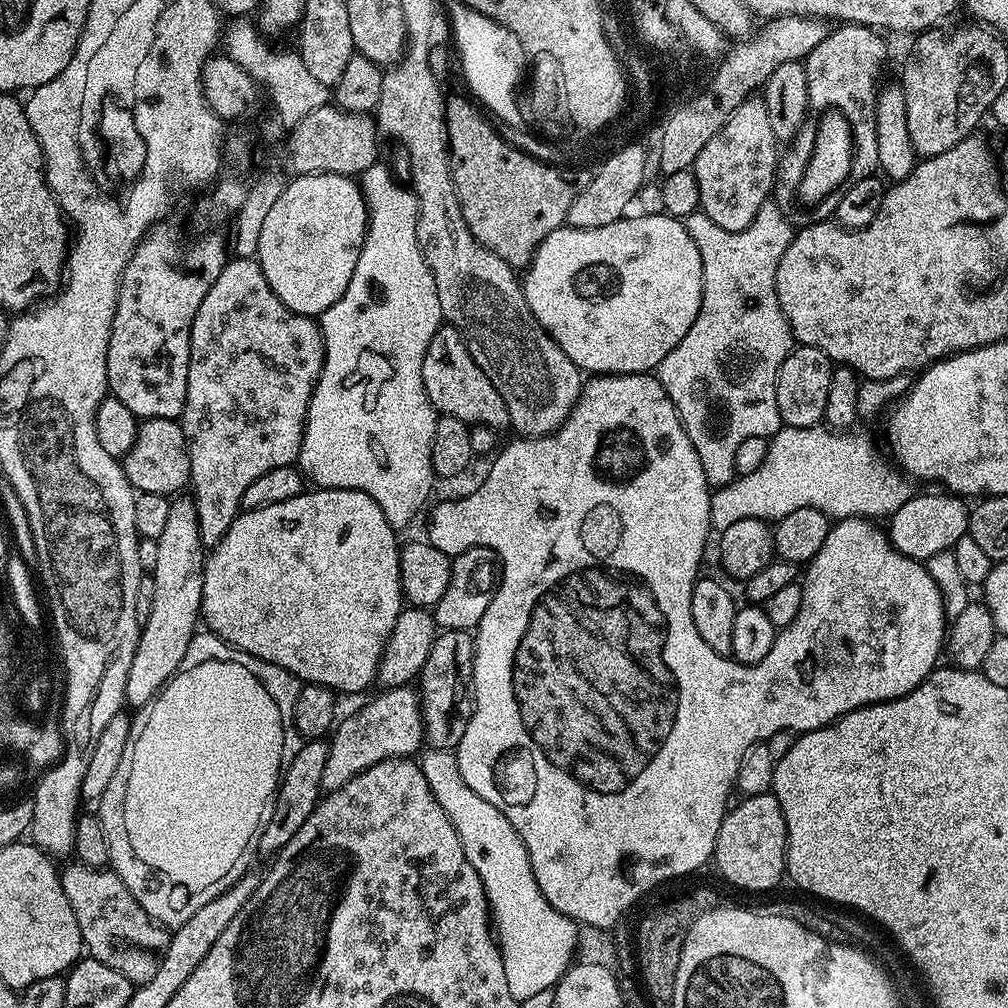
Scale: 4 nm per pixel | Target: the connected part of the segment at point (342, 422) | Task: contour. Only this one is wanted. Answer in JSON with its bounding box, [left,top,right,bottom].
[298,162,445,530]

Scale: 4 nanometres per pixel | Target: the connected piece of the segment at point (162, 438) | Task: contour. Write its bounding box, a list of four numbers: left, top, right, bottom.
[122,419,192,496]

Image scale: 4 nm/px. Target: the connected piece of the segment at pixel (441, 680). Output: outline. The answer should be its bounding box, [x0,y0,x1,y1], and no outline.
[418,630,476,750]

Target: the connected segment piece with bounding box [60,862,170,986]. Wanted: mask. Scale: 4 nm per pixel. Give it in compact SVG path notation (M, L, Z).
M68 862L60 872L62 890L74 910L80 939L91 959L118 970L134 986L150 982L158 970L157 954L168 947L169 929L157 924L122 882L117 872L97 870L79 862Z

